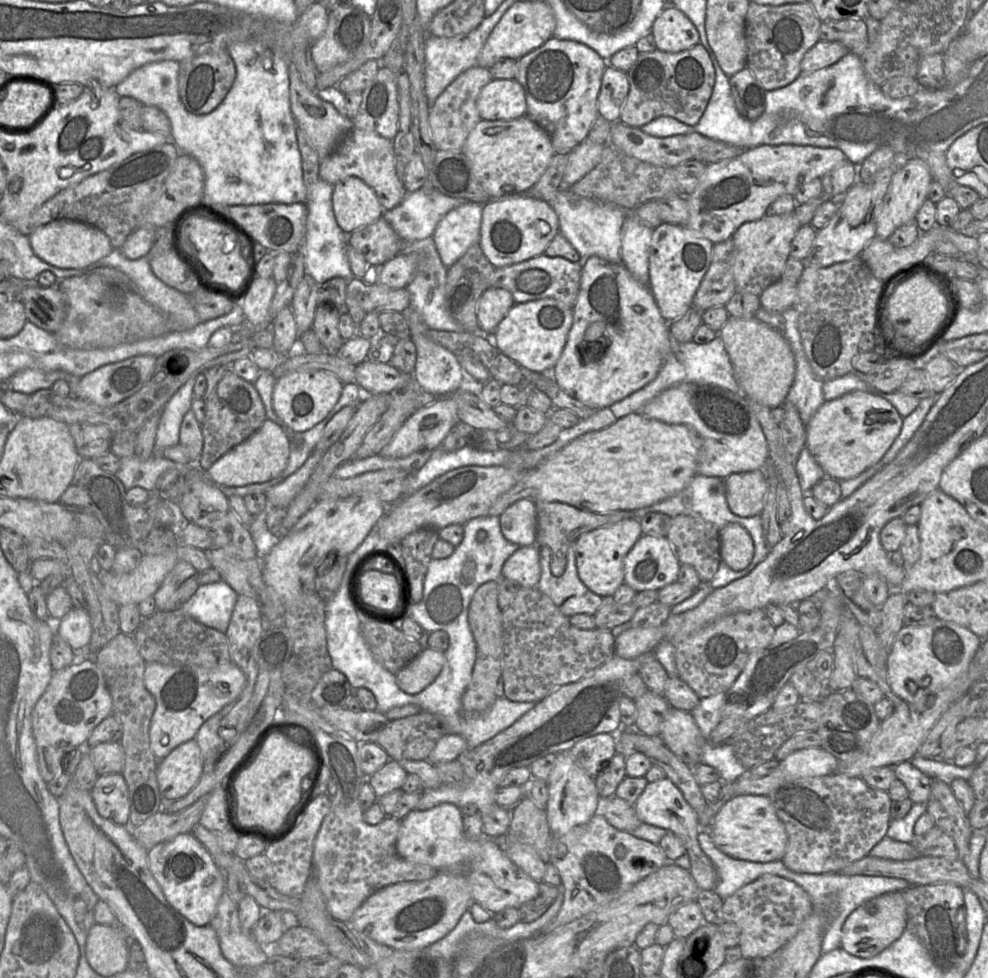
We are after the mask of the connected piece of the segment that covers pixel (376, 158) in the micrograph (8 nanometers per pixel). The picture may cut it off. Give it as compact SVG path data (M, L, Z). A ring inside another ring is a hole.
M353 128L337 148L320 161L319 178L331 185L355 176L363 180L376 193L384 211L396 207L408 194L396 173L396 161L392 140L375 132Z

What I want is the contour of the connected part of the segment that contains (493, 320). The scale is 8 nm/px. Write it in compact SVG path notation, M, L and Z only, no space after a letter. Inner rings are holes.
M495 287L486 289L476 306L481 332L491 334L514 304L513 296L508 290Z

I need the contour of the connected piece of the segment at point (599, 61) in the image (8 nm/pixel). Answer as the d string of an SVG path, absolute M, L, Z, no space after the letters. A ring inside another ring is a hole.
M556 37L518 60L515 80L525 90L526 116L548 133L556 154L570 153L587 138L598 116L597 100L607 62L585 44Z

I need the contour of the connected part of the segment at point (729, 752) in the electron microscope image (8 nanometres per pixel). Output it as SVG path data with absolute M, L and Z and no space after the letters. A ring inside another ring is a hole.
M707 741L702 748L701 763L715 768L722 782L734 782L748 771L737 759L733 745L716 745Z

